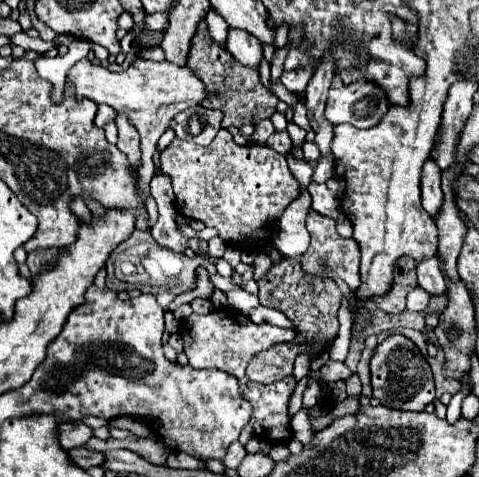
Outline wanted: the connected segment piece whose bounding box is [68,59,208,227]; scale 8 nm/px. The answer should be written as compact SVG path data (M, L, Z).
M80 59L70 71L68 79L76 87L78 99L94 99L98 105L110 105L118 113L128 115L128 121L138 129L140 133L140 149L142 149L142 165L138 169L138 181L146 197L146 207L149 214L148 224L153 227L158 219L158 207L156 201L150 195L150 181L156 175L154 171L154 151L156 151L156 141L160 135L170 127L170 119L178 115L180 111L188 107L202 105L206 101L208 91L206 85L190 71L190 67L178 67L170 61L146 61L146 59L136 59L126 71L122 73L112 73L110 69L102 65L94 65L88 59Z

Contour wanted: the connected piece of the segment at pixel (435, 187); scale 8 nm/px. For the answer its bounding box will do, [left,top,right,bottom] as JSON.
[422,157,442,217]

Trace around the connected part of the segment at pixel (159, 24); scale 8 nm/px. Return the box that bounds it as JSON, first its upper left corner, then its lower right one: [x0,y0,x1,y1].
[146,13,168,29]

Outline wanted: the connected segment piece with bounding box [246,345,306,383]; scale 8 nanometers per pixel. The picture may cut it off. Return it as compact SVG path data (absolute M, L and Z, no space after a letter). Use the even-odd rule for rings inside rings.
M286 345L262 351L250 361L246 375L252 381L274 383L276 379L282 379L282 377L292 373L294 357L300 353L306 353L306 351L286 351Z

